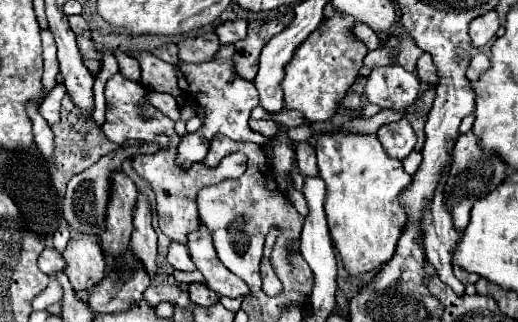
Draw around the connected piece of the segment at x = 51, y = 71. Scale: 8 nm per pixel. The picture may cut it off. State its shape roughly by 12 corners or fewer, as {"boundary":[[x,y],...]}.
{"boundary":[[42,30],[44,44],[44,98],[54,88],[58,74],[56,42]]}

